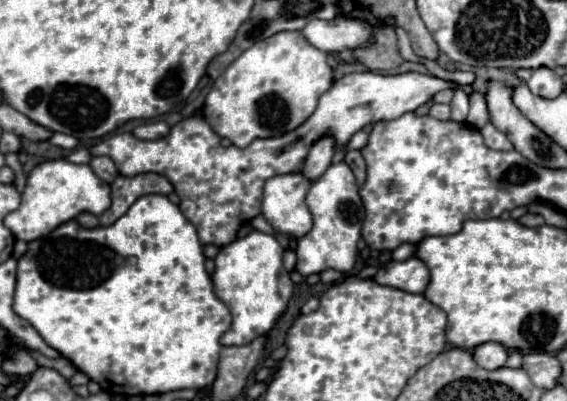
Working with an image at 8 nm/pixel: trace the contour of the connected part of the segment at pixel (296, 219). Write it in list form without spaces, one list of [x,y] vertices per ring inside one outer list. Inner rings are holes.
[[[303,171],[277,175],[265,183],[261,213],[279,233],[301,237],[311,229],[311,213],[305,205],[309,187],[311,179],[305,179]]]

